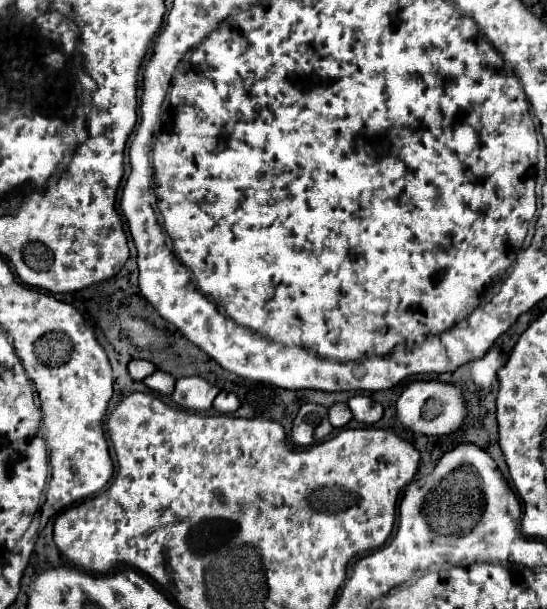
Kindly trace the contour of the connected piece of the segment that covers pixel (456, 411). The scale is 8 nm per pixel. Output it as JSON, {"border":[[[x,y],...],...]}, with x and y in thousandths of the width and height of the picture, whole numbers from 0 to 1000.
{"border":[[[753,627],[728,654],[724,660],[724,677],[728,677],[728,690],[750,703],[753,709],[764,713],[779,713],[779,716],[812,716],[823,713],[830,706],[841,703],[848,683],[852,683],[852,670],[848,670],[848,657],[845,657],[845,644],[841,637],[834,637],[830,631],[812,631],[812,627]]]}

